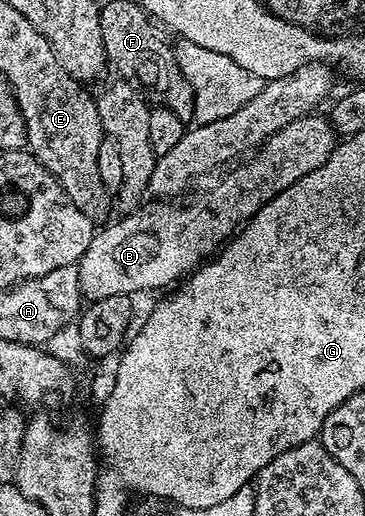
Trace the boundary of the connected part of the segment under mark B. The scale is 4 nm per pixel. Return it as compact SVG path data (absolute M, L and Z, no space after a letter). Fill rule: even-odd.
M310 115L293 120L268 138L243 165L215 182L204 197L189 204L187 209L174 209L171 203L144 204L128 214L124 214L107 226L100 228L92 237L86 251L77 262L75 276L80 291L86 300L107 298L111 295L134 295L137 291L159 289L171 284L175 279L184 278L206 257L222 246L242 225L252 218L275 195L294 185L303 175L317 170L332 155L337 146L337 135L326 118Z

